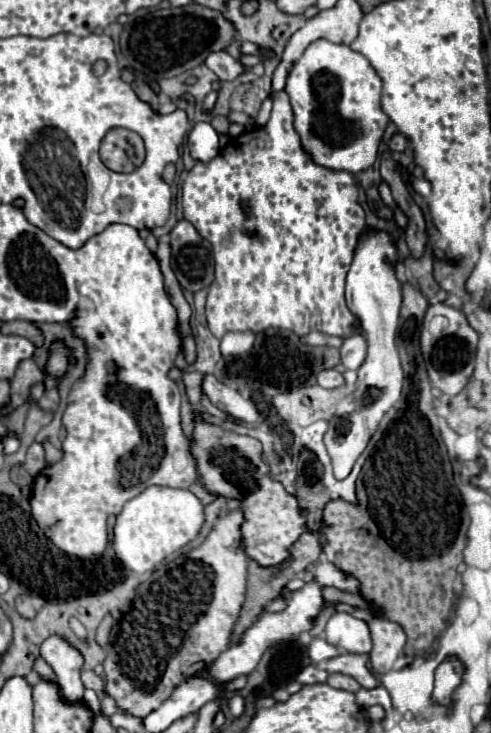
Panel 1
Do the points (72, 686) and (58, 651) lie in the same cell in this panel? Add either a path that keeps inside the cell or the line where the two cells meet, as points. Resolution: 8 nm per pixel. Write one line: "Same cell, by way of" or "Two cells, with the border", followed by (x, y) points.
Same cell, by way of (62, 669)

